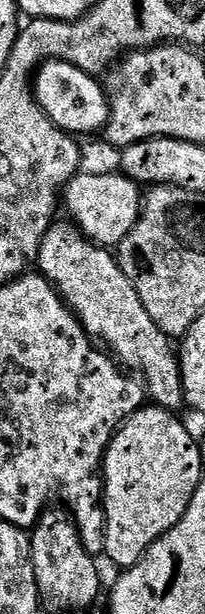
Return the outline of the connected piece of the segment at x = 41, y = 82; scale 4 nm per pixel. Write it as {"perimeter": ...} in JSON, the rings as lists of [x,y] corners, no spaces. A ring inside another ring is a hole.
{"perimeter":[[[48,61],[42,64],[33,78],[35,100],[39,102],[56,129],[64,133],[95,133],[106,130],[111,119],[111,102],[106,88],[98,85],[92,74],[73,67],[73,63]]]}

